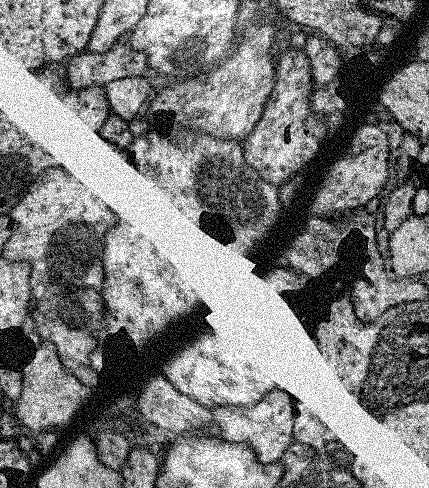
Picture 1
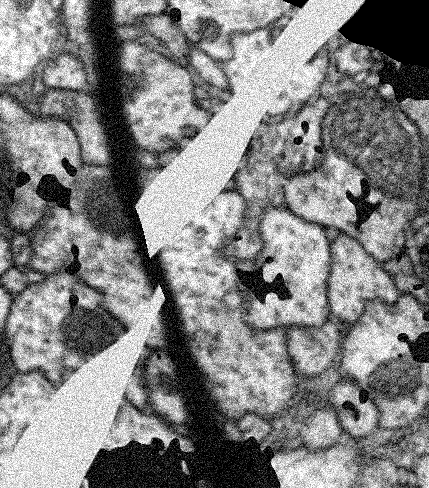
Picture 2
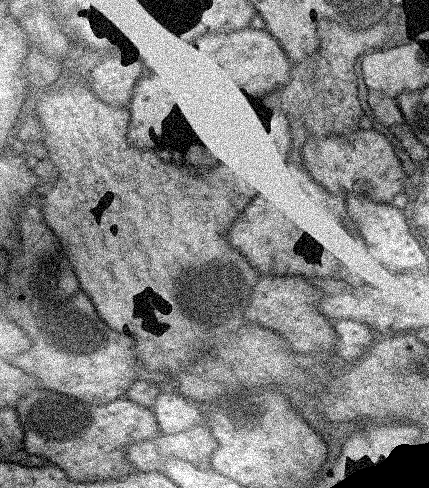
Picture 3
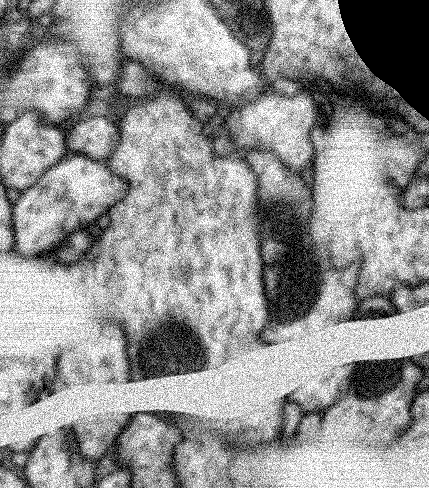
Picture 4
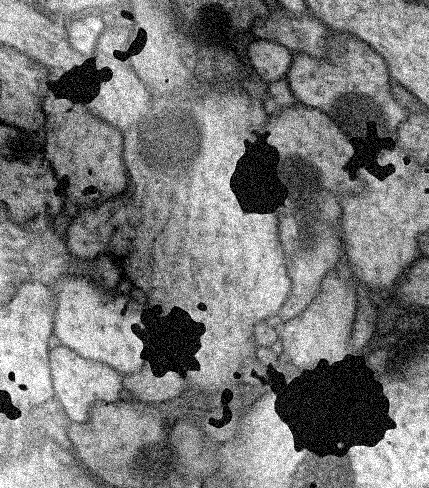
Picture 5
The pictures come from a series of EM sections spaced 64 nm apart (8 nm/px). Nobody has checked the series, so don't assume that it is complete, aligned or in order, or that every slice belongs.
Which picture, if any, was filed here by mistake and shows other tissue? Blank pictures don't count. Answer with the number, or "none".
none

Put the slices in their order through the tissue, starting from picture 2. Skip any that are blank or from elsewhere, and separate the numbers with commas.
2, 5, 1, 3, 4

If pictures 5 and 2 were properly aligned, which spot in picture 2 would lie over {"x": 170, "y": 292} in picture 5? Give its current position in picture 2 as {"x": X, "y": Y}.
{"x": 222, "y": 307}

